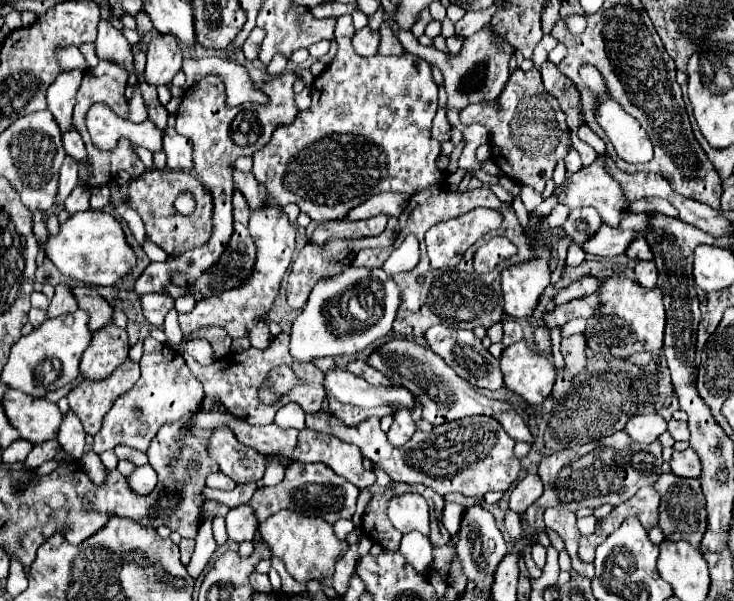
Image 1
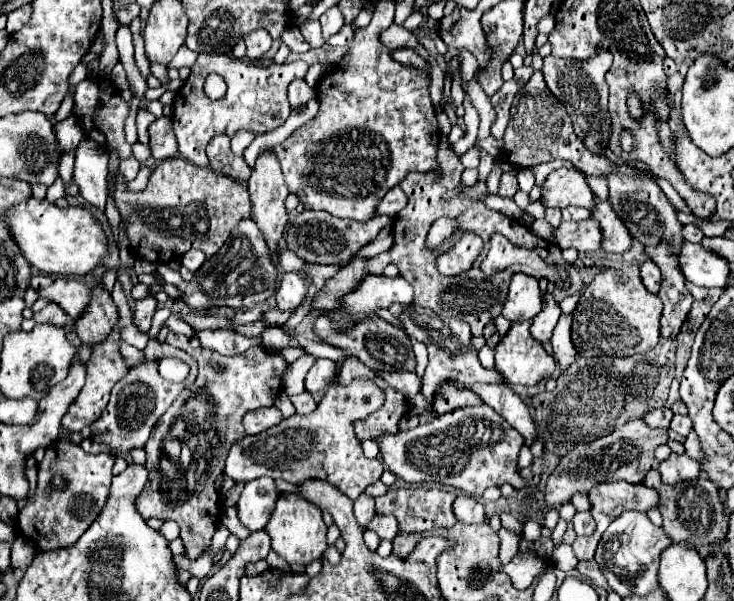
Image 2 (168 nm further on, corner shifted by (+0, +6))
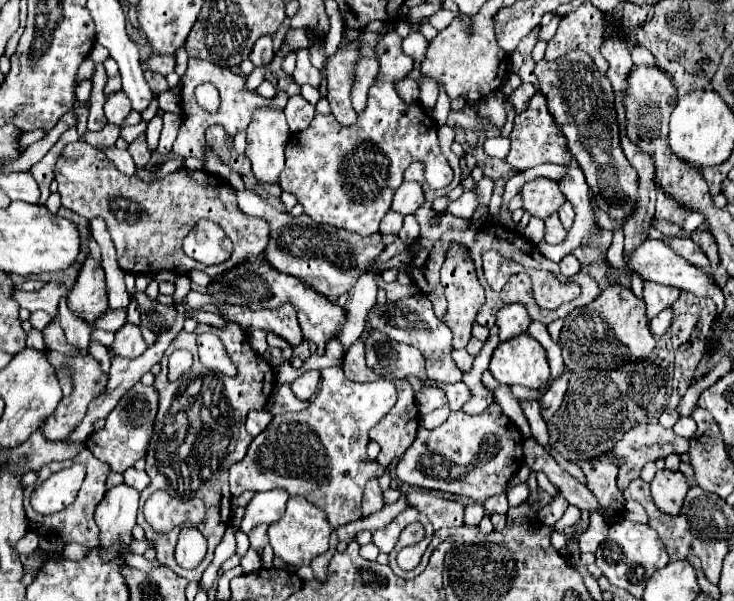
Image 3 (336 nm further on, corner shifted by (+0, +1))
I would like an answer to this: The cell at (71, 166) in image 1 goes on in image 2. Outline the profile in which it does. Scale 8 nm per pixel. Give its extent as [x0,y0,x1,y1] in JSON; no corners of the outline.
[55,115,83,153]

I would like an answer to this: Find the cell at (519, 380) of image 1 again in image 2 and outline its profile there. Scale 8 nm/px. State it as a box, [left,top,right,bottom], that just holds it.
[495,319,557,385]

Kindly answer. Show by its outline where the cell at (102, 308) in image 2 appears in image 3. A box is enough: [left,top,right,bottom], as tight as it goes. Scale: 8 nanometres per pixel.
[67,254,107,322]

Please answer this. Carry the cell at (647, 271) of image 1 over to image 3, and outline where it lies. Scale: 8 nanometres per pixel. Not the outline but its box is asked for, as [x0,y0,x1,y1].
[643,284,679,318]

